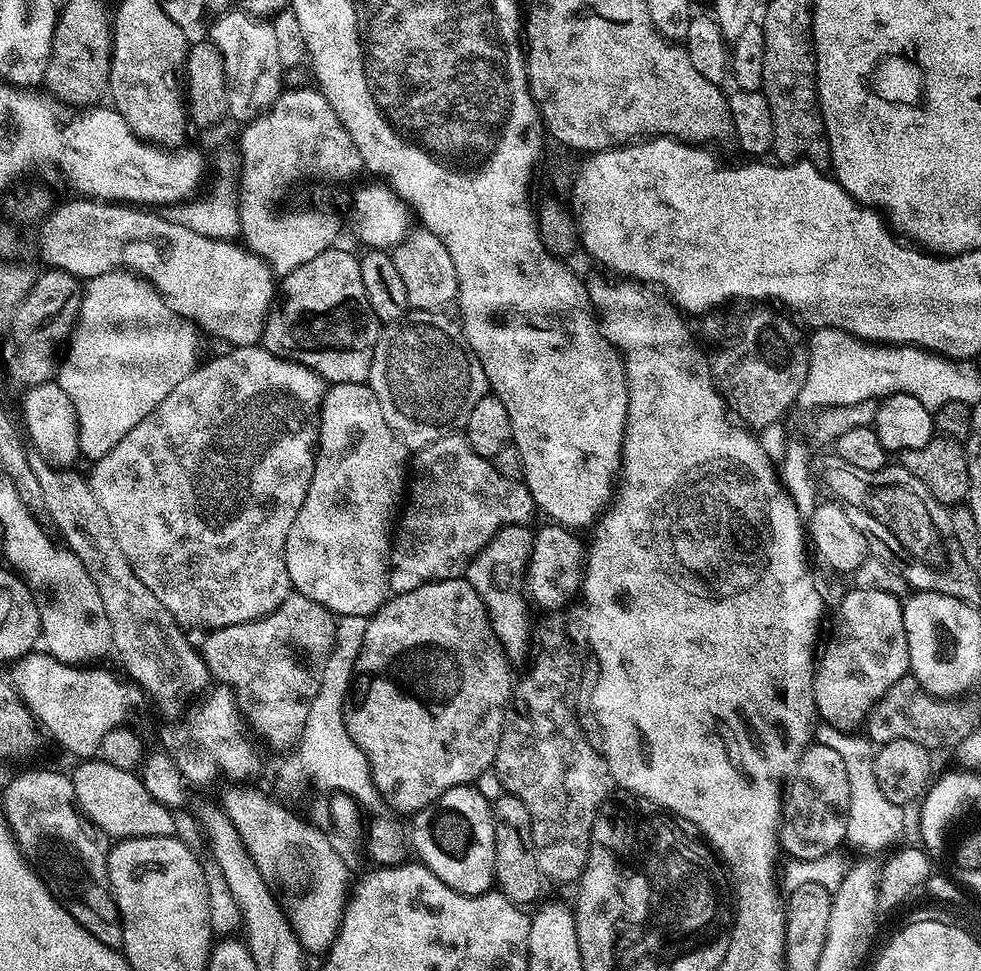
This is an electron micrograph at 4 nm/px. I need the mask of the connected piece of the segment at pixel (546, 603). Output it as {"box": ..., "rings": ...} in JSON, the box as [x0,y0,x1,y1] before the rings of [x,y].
{"box":[524,523,586,612],"rings":[[[545,523],[545,528],[536,528],[532,537],[532,553],[528,559],[528,569],[524,571],[524,591],[531,603],[552,612],[572,599],[577,599],[584,582],[586,548],[580,545],[575,531],[561,524]]]}

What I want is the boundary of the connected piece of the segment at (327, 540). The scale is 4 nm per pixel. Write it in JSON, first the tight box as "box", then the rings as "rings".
{"box":[286,383,410,617],"rings":[[[367,383],[333,384],[320,403],[316,433],[316,461],[302,510],[286,536],[286,574],[299,595],[329,608],[337,617],[371,617],[390,598],[388,555],[402,497],[406,492],[406,473],[410,468],[410,449],[386,422],[378,398]]]}

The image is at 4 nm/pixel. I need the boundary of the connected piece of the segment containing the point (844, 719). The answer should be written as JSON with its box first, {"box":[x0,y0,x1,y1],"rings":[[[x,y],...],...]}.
{"box":[812,588,909,732],"rings":[[[852,588],[841,598],[832,620],[832,637],[814,664],[812,689],[816,715],[838,730],[856,732],[886,690],[909,672],[901,597],[893,592]]]}

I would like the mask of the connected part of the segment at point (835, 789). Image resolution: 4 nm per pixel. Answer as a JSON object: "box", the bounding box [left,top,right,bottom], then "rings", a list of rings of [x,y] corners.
{"box":[779,742,850,860],"rings":[[[815,742],[798,758],[796,768],[788,777],[784,794],[780,801],[780,839],[779,847],[788,851],[787,855],[794,860],[818,860],[823,856],[833,855],[839,844],[846,841],[846,822],[850,814],[850,778],[846,775],[846,762],[842,762],[836,751],[830,746]]]}

